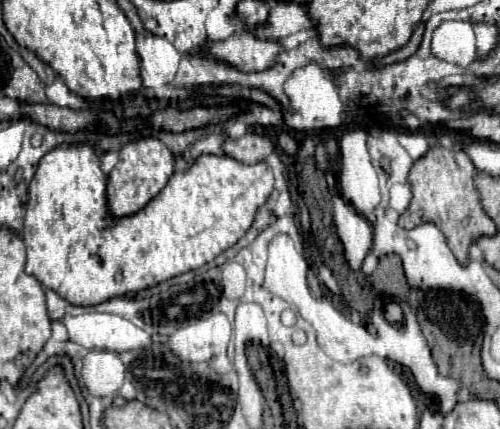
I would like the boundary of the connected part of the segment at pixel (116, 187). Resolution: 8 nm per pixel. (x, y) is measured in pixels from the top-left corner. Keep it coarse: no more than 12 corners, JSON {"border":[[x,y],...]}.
{"border":[[144,135],[108,175],[114,217],[132,215],[174,173],[172,151]]}

